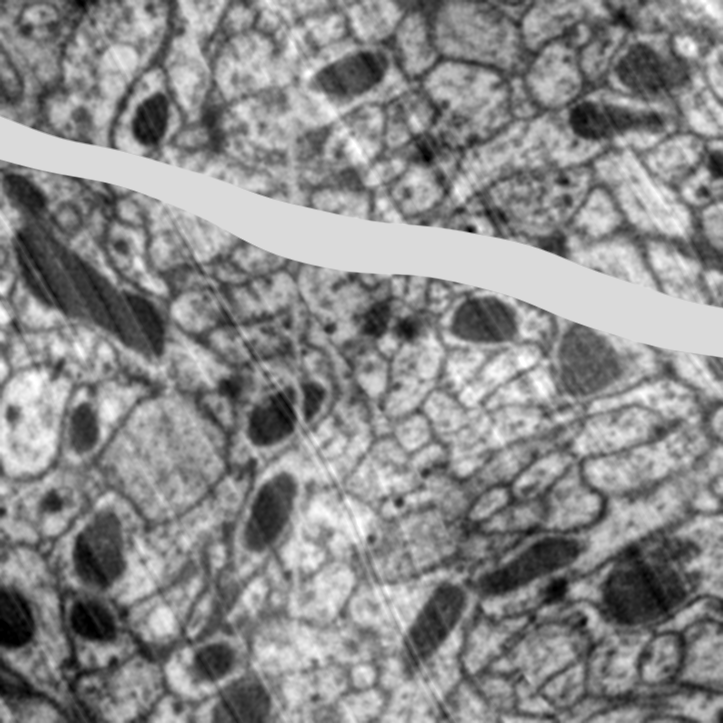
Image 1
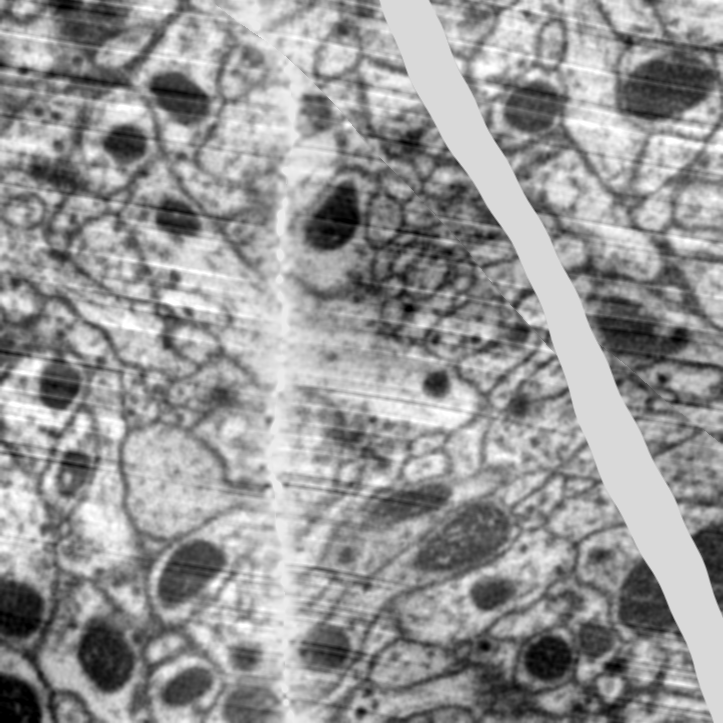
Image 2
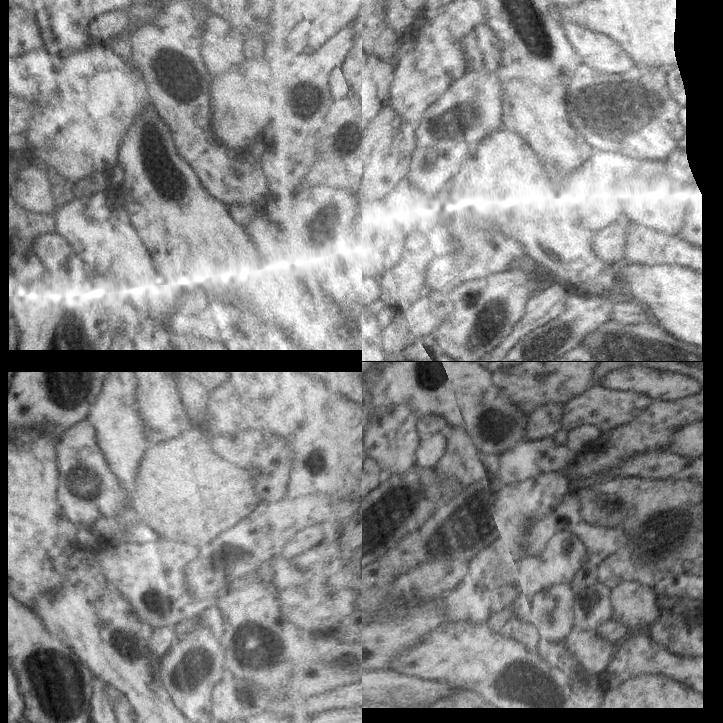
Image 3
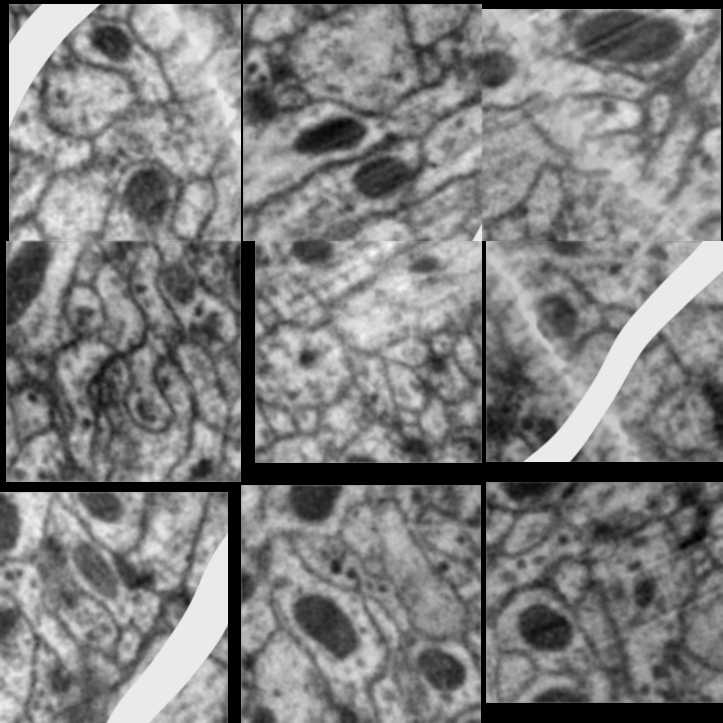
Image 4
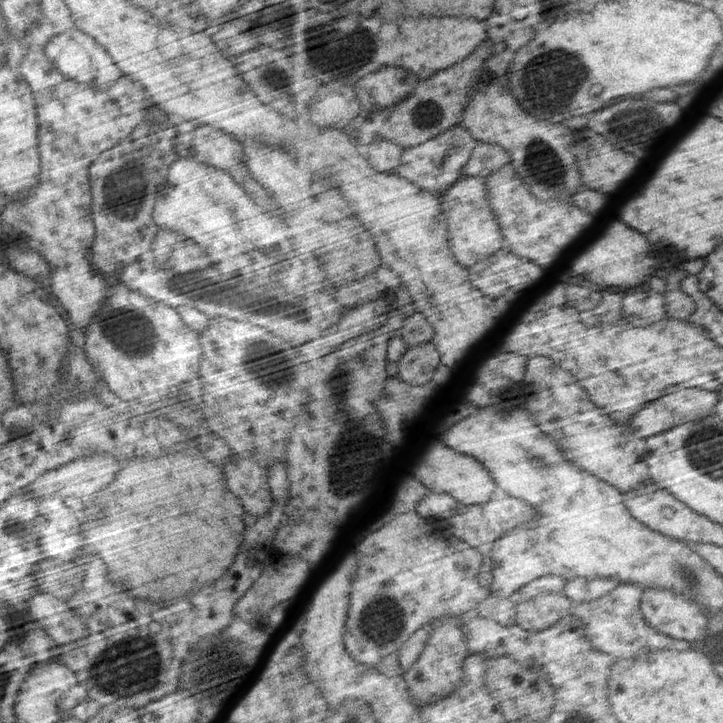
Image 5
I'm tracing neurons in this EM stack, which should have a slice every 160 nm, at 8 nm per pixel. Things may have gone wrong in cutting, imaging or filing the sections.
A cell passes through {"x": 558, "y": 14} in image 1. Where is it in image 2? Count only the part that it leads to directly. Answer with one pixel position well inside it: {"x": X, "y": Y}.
{"x": 515, "y": 45}

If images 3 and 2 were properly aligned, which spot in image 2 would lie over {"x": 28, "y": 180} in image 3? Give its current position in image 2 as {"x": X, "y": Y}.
{"x": 23, "y": 204}

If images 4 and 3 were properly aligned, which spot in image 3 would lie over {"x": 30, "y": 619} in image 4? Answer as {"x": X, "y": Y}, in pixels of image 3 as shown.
{"x": 594, "y": 393}

